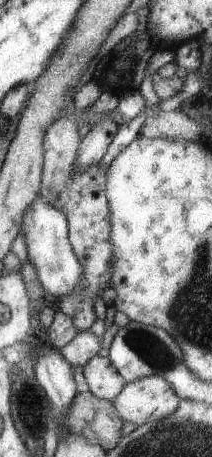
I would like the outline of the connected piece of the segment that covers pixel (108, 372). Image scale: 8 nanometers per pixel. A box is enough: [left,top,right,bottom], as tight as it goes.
[82,354,127,402]

